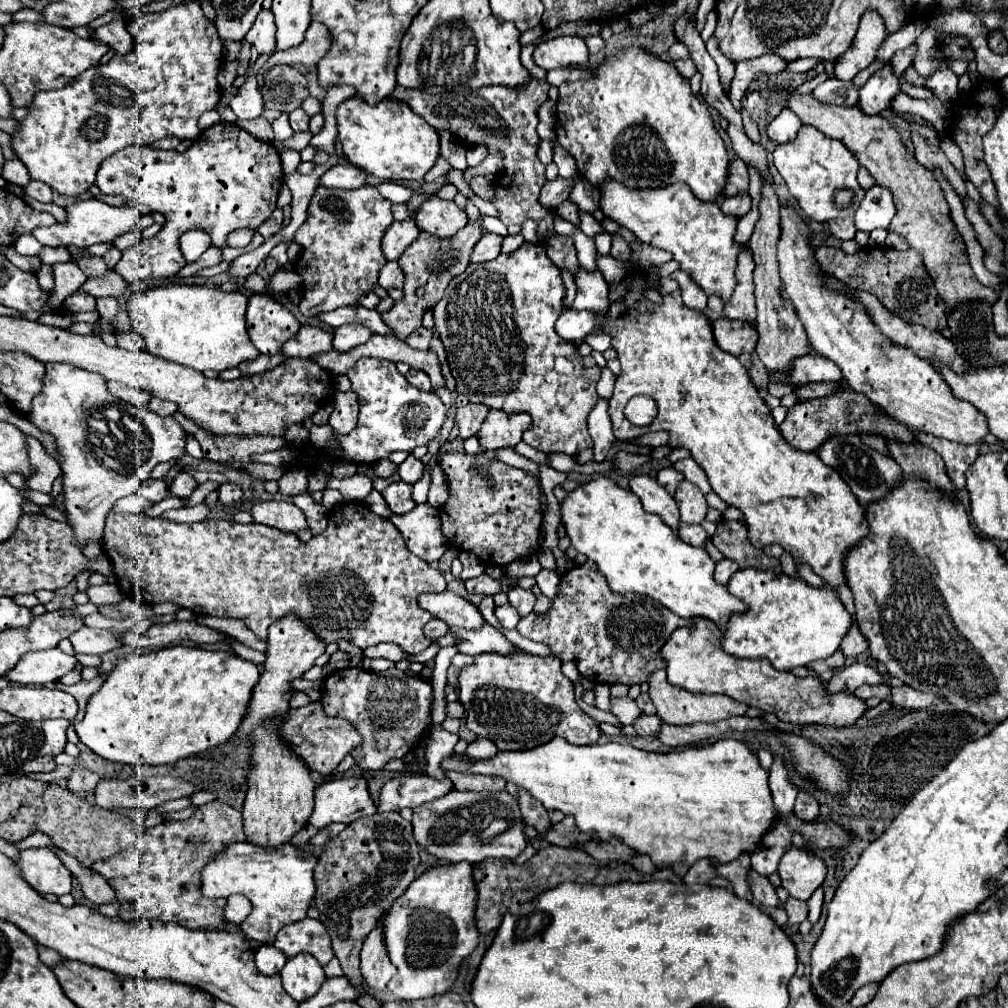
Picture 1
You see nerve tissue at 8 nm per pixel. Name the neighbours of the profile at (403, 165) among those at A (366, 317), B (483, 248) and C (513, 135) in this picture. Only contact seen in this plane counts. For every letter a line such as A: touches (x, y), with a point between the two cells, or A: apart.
A: apart
B: apart
C: touches (415, 113)

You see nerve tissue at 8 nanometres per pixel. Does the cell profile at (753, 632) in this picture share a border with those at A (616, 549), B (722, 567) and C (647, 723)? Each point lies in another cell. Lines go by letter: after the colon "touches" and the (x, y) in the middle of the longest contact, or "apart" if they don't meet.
A: touches (736, 611)
B: touches (731, 576)
C: apart

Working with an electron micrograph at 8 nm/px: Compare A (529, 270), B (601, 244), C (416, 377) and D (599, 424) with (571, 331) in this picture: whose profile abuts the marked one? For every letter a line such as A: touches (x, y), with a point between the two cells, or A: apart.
A: touches (558, 333)
B: apart
C: apart
D: apart

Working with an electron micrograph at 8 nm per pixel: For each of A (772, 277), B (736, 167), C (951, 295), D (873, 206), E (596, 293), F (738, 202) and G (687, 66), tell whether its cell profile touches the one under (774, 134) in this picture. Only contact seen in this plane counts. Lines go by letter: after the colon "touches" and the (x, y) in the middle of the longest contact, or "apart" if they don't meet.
A: apart
B: apart
C: touches (795, 114)
D: apart
E: apart
F: apart
G: apart

